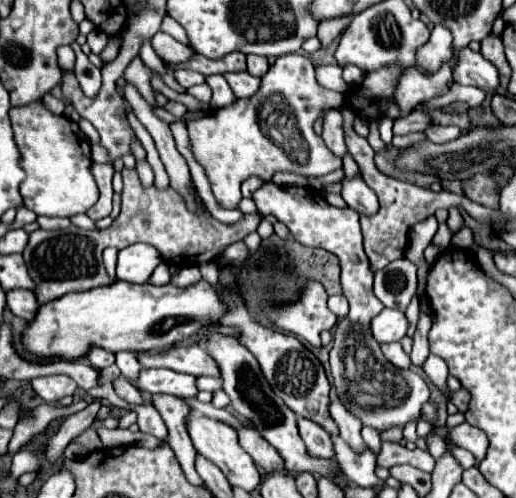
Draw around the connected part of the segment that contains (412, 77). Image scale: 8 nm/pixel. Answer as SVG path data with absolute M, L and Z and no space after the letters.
M448 61L442 65L440 71L432 75L424 75L416 67L408 67L400 77L400 83L394 93L394 99L400 107L400 117L408 115L422 103L444 95L450 89L450 81L452 81L452 69Z

